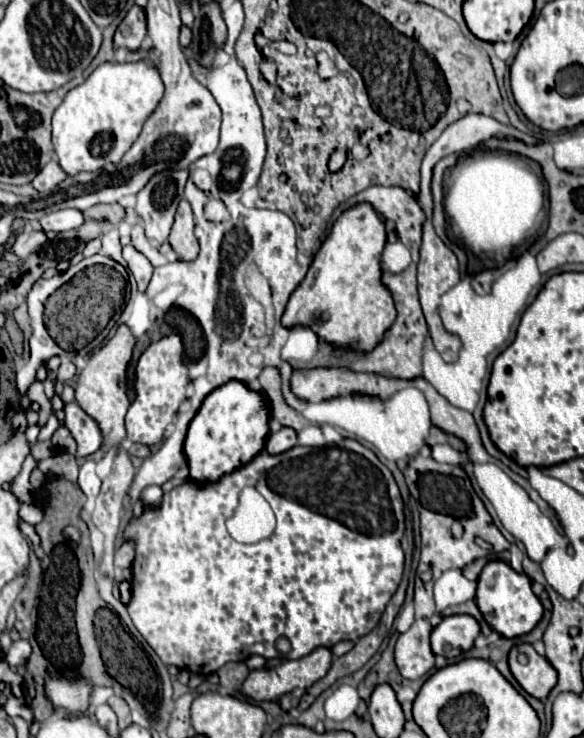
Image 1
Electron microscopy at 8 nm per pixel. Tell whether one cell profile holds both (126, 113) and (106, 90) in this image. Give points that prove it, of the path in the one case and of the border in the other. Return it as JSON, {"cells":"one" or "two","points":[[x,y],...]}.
{"cells":"one","points":[[112,102]]}

